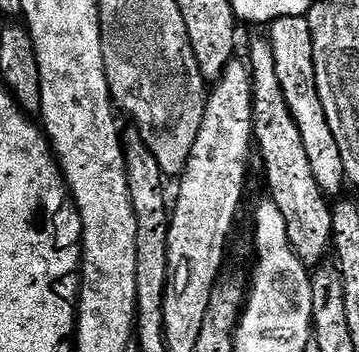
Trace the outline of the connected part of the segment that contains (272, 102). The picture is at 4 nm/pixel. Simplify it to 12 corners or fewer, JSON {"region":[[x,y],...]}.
{"region":[[266,37],[251,42],[252,128],[293,252],[332,249],[317,184]]}

